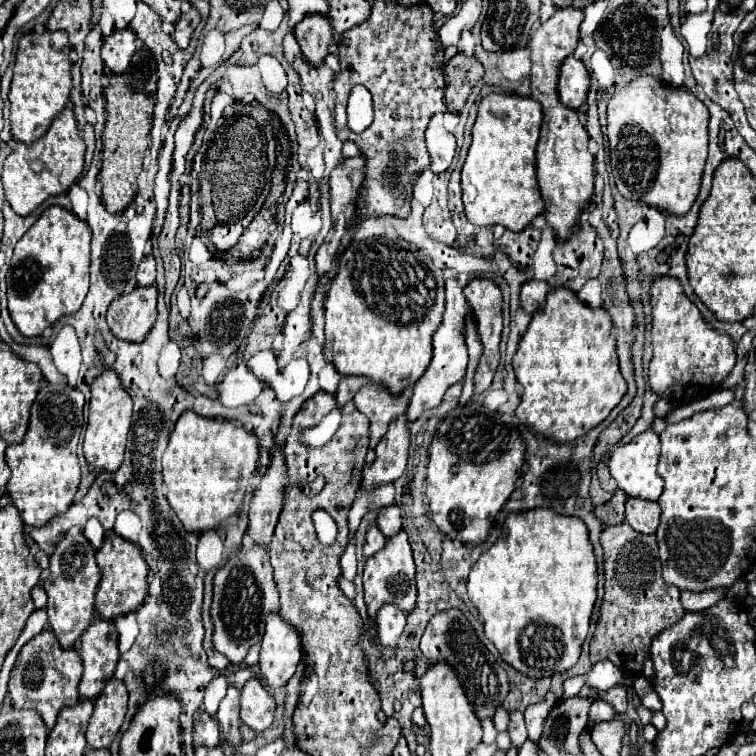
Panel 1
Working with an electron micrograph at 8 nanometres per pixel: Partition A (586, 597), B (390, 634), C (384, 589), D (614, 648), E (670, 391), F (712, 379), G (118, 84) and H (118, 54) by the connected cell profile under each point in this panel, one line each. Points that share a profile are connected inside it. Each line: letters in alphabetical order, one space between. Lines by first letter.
A
B
C
D
E F
G
H

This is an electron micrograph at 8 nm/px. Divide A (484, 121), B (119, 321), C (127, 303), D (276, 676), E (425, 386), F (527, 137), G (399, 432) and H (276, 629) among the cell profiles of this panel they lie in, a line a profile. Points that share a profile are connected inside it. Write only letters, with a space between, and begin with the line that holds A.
A F
B C
D H
E
G

